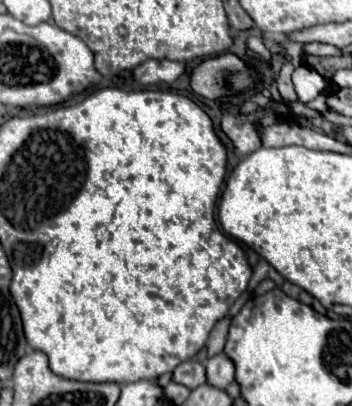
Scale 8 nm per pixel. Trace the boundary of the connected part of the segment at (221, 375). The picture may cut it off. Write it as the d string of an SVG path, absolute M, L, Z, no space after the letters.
M216 354L206 362L206 384L224 390L234 380L234 366L224 354Z

